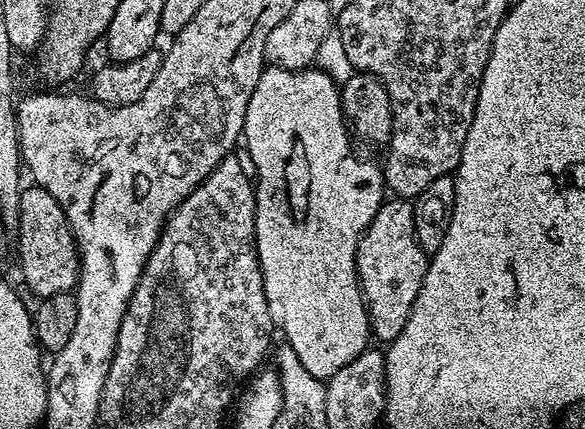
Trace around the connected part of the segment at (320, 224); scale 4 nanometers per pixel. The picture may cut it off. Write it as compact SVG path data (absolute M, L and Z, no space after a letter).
M309 66L306 68L277 68L265 67L258 78L258 86L254 86L254 94L250 94L250 106L246 106L246 122L244 123L243 143L248 143L247 159L252 159L254 169L256 194L256 253L260 259L260 269L266 290L266 302L270 306L272 323L285 336L287 347L298 354L298 360L314 378L327 382L332 375L337 374L342 366L354 362L364 351L370 348L372 323L368 321L368 305L360 289L360 275L356 273L356 251L358 242L364 231L374 222L374 214L378 214L381 204L386 199L386 185L384 174L379 163L363 160L352 153L353 137L344 118L344 111L340 105L340 90L336 81L320 68Z

